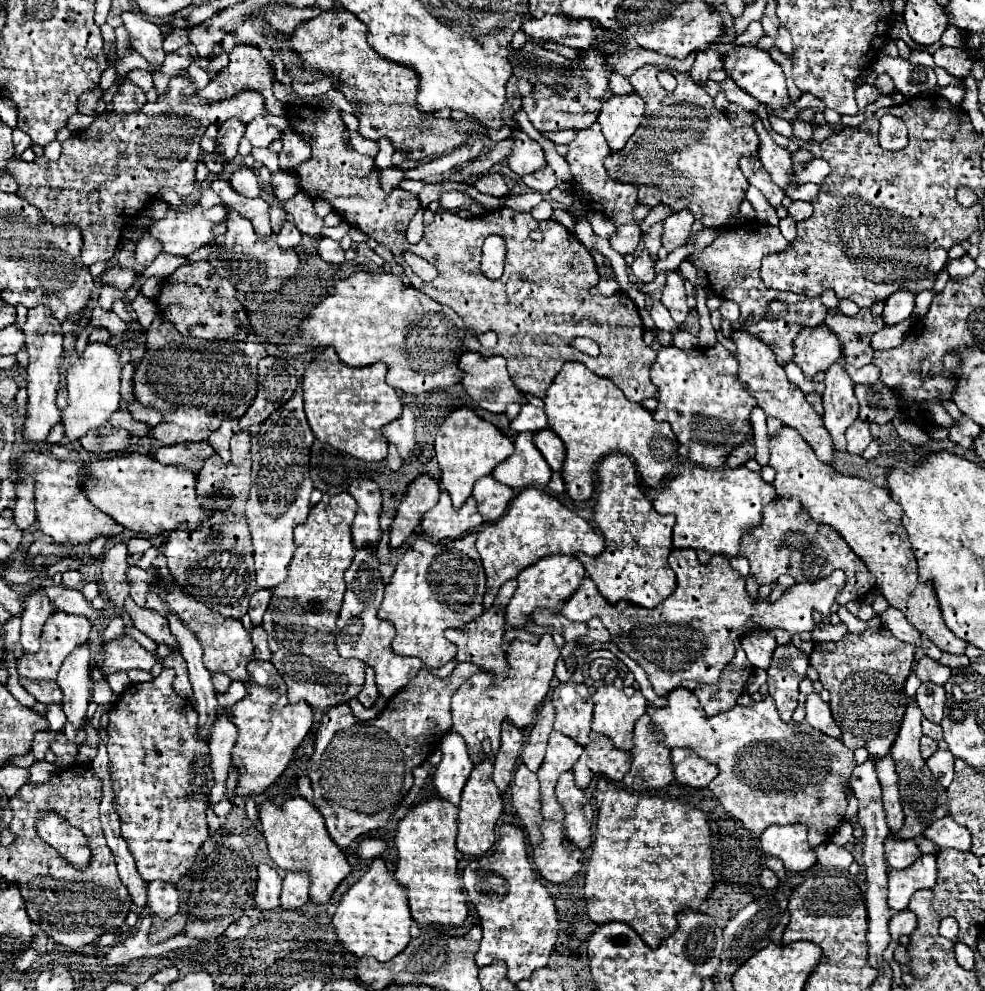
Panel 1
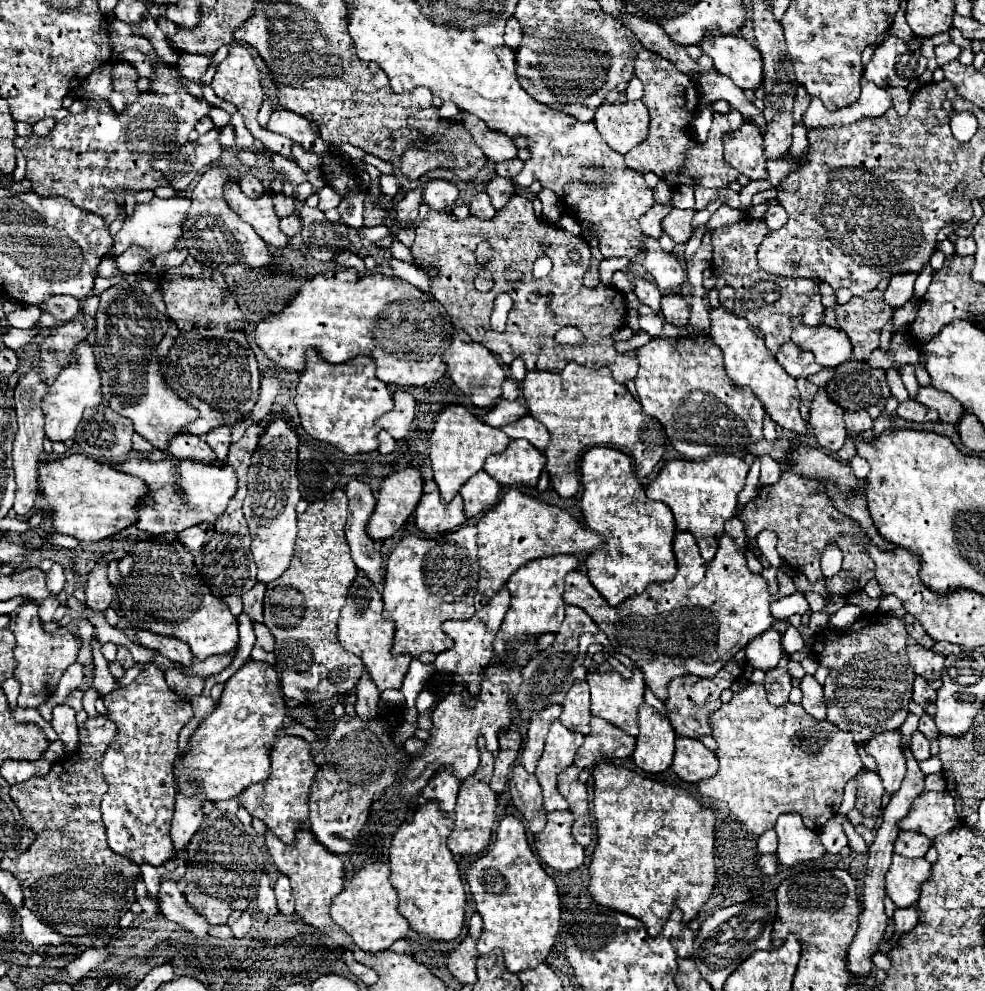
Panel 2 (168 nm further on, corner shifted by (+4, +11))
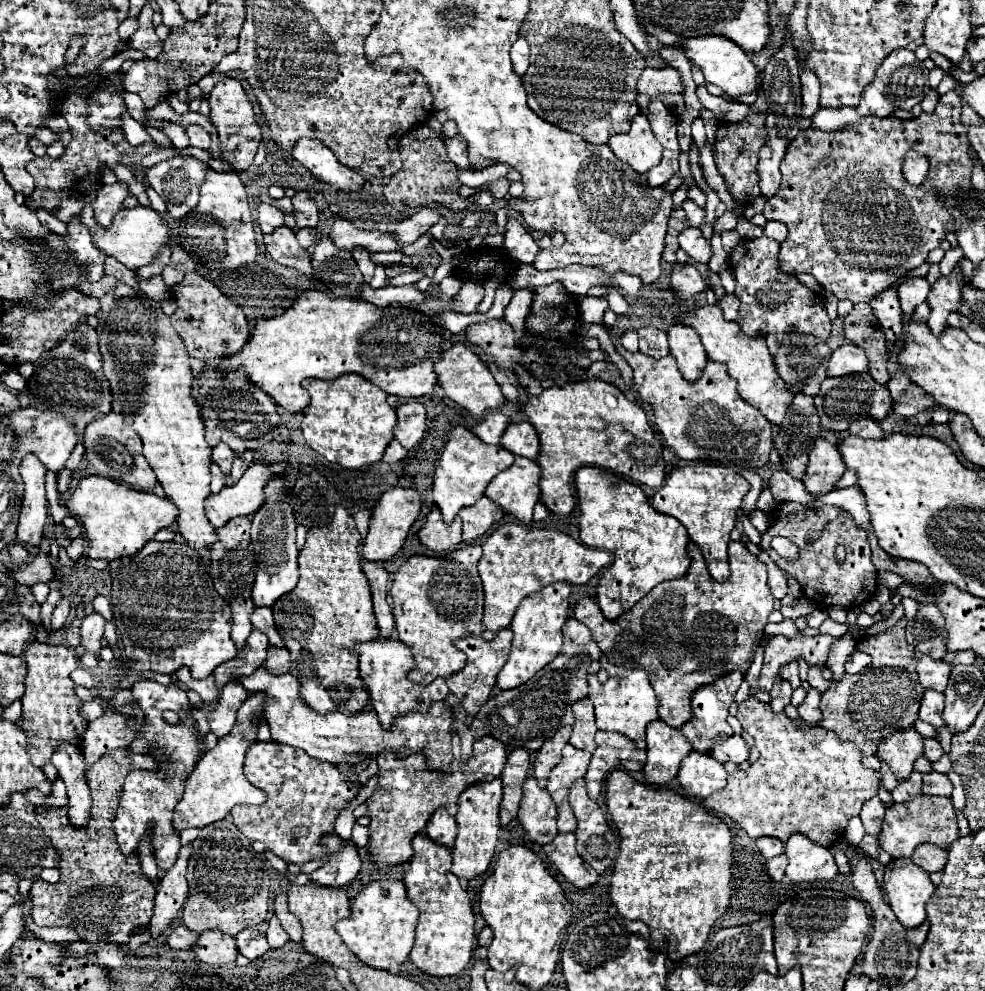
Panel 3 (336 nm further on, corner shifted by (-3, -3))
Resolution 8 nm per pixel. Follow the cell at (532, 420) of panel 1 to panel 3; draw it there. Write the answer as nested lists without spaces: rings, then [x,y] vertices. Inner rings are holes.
[[[490,412],[480,424],[476,424],[472,428],[472,432],[484,440],[486,444],[500,444],[500,438],[504,434],[504,430],[510,426],[510,418],[502,412]]]

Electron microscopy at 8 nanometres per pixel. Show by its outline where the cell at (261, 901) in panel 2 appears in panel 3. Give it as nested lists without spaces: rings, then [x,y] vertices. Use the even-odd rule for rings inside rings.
[[[272,918],[272,920],[268,922],[266,938],[268,938],[270,948],[280,948],[280,946],[284,946],[284,942],[288,940],[288,934],[284,934],[284,928],[280,926],[278,918]]]

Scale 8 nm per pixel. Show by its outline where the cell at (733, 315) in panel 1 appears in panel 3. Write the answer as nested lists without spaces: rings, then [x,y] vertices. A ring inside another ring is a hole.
[[[726,294],[718,306],[724,310],[724,318],[728,320],[736,320],[738,318],[738,310],[740,310],[740,300],[734,294]]]

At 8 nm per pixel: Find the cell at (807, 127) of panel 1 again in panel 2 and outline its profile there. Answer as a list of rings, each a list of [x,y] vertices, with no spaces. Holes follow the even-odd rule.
[[[799,86],[799,88],[797,88],[797,96],[795,96],[795,110],[793,110],[795,122],[799,122],[799,120],[803,118],[803,114],[805,114],[805,110],[807,110],[809,102],[811,102],[811,96]]]

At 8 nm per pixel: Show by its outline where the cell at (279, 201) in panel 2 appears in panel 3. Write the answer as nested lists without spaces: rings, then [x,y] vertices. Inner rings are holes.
[[[296,192],[292,198],[292,216],[296,220],[298,230],[302,228],[314,228],[318,224],[318,206],[312,198],[308,198],[306,192]]]

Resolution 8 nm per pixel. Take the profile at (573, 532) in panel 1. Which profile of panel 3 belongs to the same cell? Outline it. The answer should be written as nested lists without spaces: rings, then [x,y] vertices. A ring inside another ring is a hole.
[[[506,522],[502,526],[498,526],[482,544],[484,554],[478,562],[478,572],[482,578],[482,586],[484,586],[484,596],[486,596],[486,604],[484,604],[484,632],[482,636],[486,640],[492,640],[492,636],[496,636],[498,630],[506,628],[518,608],[518,604],[522,602],[522,598],[526,598],[528,594],[554,584],[554,582],[570,582],[570,584],[586,584],[594,574],[598,574],[600,568],[608,566],[612,562],[612,554],[606,550],[596,550],[596,548],[588,548],[580,542],[576,542],[572,536],[554,530],[554,528],[530,528],[518,522]]]

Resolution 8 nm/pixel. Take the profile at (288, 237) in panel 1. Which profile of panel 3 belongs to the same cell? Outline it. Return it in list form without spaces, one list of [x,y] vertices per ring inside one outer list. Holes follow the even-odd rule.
[[[304,228],[304,230],[296,232],[296,238],[298,238],[298,242],[300,242],[302,248],[310,248],[310,246],[314,246],[314,242],[316,242],[318,236],[316,236],[314,228]]]

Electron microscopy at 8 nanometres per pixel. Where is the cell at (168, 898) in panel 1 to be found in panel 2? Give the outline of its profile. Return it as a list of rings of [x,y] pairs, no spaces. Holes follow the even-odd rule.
[[[161,882],[161,896],[159,896],[161,914],[177,922],[183,930],[191,932],[195,938],[207,938],[209,936],[209,922],[197,914],[185,900],[183,892],[179,892],[179,886],[175,882]]]

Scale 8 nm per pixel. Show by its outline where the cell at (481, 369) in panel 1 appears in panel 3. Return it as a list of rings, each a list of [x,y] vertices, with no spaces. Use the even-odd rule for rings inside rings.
[[[454,344],[450,350],[444,352],[444,358],[440,362],[436,362],[436,370],[438,370],[438,382],[444,390],[444,394],[448,398],[452,398],[456,404],[460,404],[462,408],[466,408],[474,418],[484,418],[486,412],[496,410],[500,406],[504,406],[506,398],[498,386],[498,382],[494,380],[492,372],[488,370],[488,366],[466,346],[466,344]]]

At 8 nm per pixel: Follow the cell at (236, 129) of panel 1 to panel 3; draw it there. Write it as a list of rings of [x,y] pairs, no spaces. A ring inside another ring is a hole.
[[[174,156],[146,170],[150,186],[164,198],[168,212],[182,218],[196,208],[200,186],[212,168],[194,156]]]

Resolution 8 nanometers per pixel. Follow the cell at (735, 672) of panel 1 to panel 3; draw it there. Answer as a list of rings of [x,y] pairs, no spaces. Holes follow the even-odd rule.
[[[732,672],[732,674],[726,674],[724,678],[720,678],[720,682],[714,682],[712,686],[700,688],[692,696],[692,718],[680,728],[680,732],[690,740],[694,750],[698,750],[702,754],[708,754],[722,764],[724,762],[740,764],[740,762],[746,762],[748,756],[750,756],[750,748],[744,742],[744,738],[734,734],[734,730],[726,722],[728,706],[734,702],[734,696],[736,696],[742,680],[744,680],[742,672]]]

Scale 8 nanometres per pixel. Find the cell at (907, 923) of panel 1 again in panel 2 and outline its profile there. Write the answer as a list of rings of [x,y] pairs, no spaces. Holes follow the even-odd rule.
[[[911,906],[911,908],[897,908],[893,920],[895,920],[897,932],[909,932],[909,930],[915,928],[915,924],[919,920],[919,910],[915,906]]]

